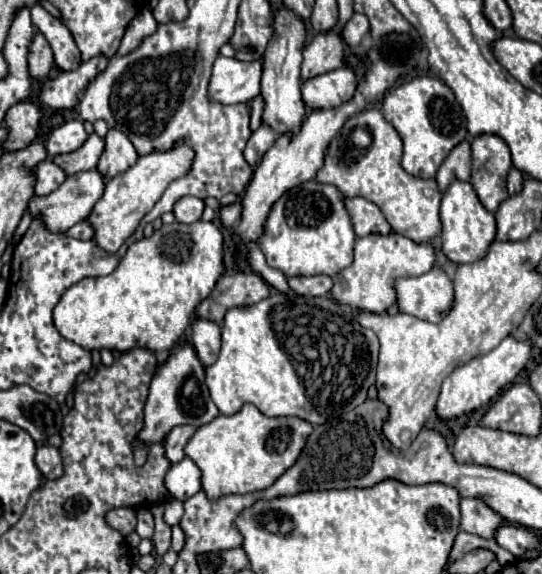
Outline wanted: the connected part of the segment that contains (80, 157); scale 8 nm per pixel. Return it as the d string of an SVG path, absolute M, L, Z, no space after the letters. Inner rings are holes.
M90 134L88 140L78 150L52 156L52 162L58 164L68 176L72 176L76 172L96 168L102 150L104 150L104 140L98 134Z

